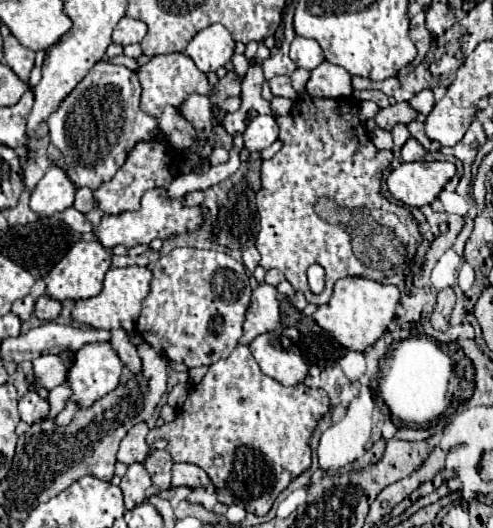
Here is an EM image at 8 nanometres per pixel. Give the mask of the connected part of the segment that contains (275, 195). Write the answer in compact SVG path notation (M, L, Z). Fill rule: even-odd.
M309 93L303 95L303 99L297 99L295 101L295 107L291 109L289 115L285 117L277 117L277 123L281 127L281 133L279 133L279 141L283 143L281 151L275 153L273 159L269 161L263 161L263 169L261 169L261 191L257 193L257 209L259 209L259 235L257 235L257 241L255 241L255 247L259 249L261 253L261 261L259 265L263 269L281 269L285 273L285 279L305 295L307 303L315 303L315 305L325 305L329 299L331 299L331 293L333 293L333 285L335 281L343 279L343 277L363 277L363 279L373 279L373 281L381 281L385 277L391 277L391 275L399 275L407 269L407 265L411 263L411 259L415 257L415 251L421 243L421 233L419 233L419 225L415 221L415 217L411 215L409 209L405 207L397 207L395 203L391 203L383 193L381 193L381 177L383 177L383 172L390 166L393 160L392 151L388 150L378 150L365 125L361 123L359 119L359 103L351 103L351 99L323 99L323 97L311 97ZM321 197L329 197L333 199L335 203L327 203L327 209L315 209L317 201ZM313 263L319 263L325 273L327 273L327 281L325 281L325 291L315 297L311 291L309 291L309 285L307 285L307 267L313 265Z

